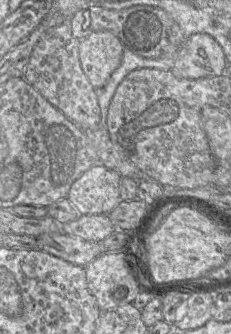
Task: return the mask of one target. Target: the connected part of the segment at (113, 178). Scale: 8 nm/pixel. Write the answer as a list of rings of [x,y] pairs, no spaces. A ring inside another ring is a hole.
[[[104,165],[92,166],[72,184],[67,198],[81,215],[109,214],[122,201],[121,179]]]

